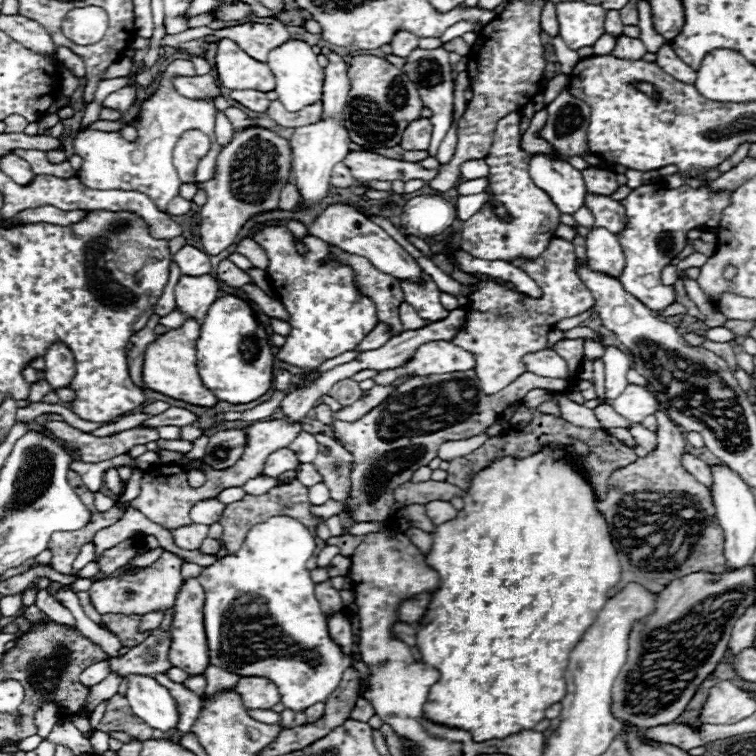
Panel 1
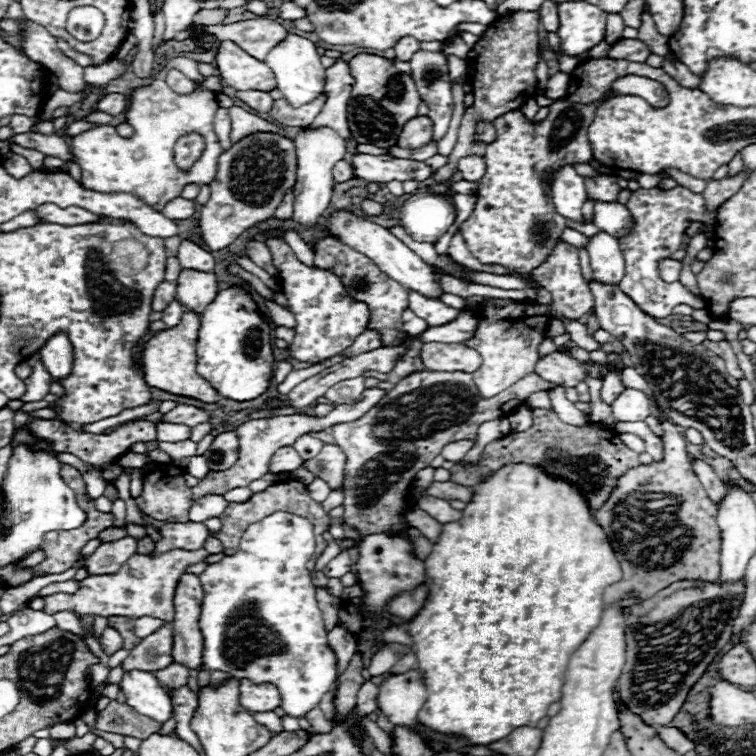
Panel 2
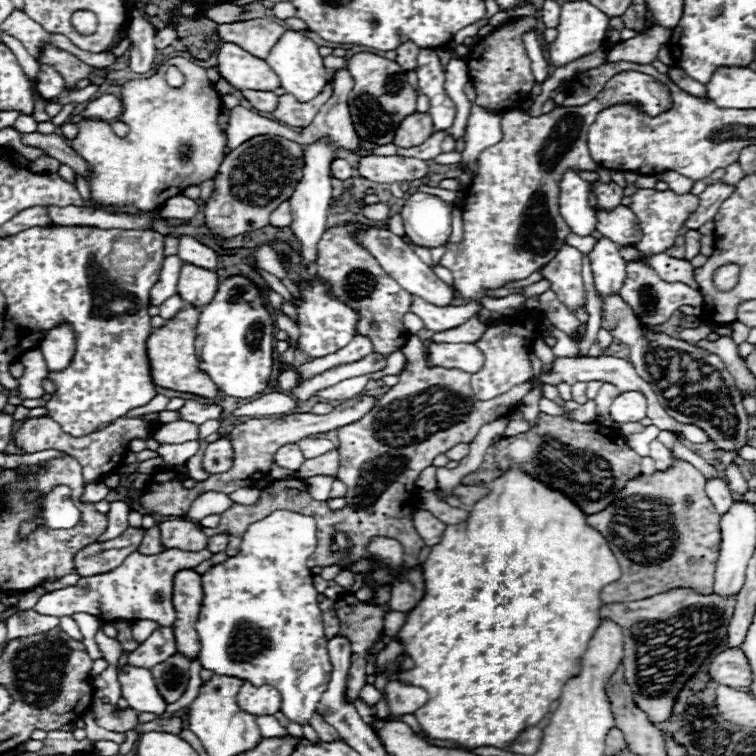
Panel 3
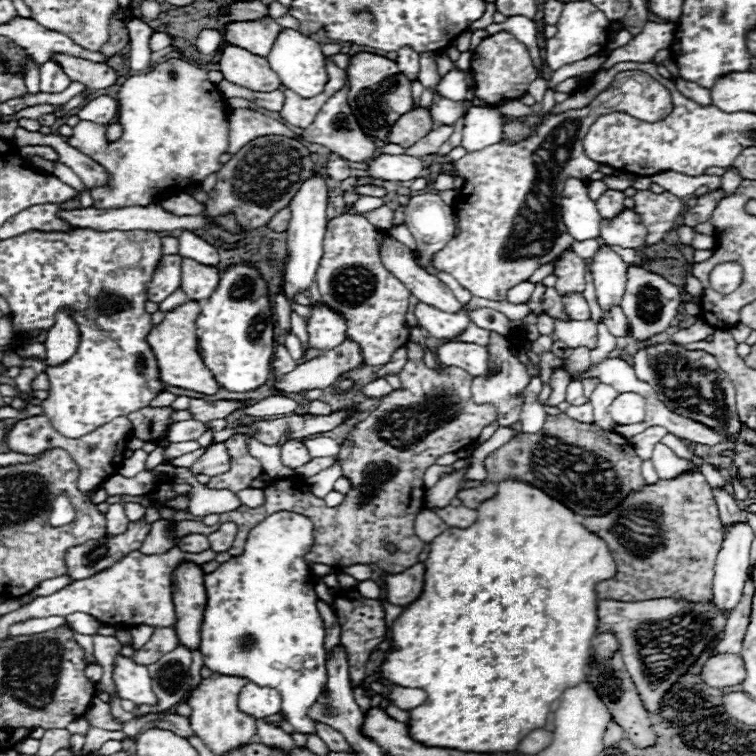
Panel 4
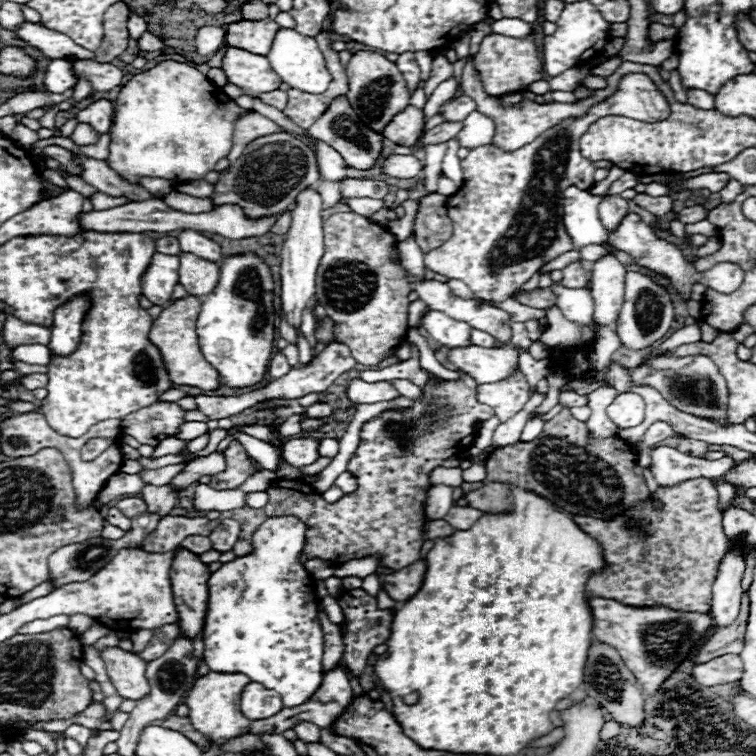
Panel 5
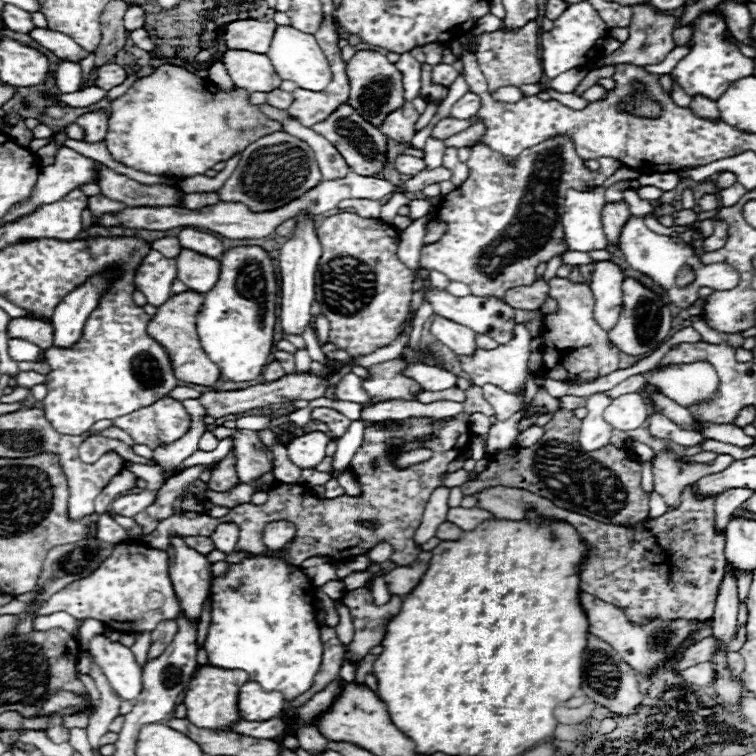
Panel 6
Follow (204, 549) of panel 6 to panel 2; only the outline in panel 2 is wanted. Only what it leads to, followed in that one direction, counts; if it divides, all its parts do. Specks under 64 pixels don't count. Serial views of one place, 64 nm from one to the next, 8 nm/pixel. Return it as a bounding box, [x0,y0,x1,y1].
[151,522,208,556]

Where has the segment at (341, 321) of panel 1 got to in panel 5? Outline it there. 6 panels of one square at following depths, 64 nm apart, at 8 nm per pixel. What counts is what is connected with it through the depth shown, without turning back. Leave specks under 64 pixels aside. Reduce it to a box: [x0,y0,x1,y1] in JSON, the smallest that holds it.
[316,318,334,344]

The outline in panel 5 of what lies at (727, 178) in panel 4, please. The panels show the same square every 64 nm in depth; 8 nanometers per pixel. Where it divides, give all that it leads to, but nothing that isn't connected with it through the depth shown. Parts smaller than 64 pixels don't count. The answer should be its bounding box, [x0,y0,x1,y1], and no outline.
[720,178,744,202]

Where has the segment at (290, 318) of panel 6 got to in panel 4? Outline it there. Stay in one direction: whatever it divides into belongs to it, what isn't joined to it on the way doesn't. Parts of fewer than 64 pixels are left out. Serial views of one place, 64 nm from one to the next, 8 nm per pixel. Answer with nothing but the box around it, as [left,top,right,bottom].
[284,176,328,302]

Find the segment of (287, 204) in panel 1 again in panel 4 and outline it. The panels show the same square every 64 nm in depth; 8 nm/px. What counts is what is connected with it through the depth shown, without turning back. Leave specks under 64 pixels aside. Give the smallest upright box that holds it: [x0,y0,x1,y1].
[268,208,290,232]

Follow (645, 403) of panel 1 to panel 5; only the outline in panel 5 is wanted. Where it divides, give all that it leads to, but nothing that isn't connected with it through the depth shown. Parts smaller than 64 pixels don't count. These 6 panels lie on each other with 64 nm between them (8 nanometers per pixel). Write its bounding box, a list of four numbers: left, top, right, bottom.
[606,392,646,428]

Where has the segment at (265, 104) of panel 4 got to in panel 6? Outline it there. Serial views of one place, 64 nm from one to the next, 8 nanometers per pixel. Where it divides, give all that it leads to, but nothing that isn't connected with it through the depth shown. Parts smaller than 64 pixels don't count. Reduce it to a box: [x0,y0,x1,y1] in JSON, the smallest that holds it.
[266,90,294,110]

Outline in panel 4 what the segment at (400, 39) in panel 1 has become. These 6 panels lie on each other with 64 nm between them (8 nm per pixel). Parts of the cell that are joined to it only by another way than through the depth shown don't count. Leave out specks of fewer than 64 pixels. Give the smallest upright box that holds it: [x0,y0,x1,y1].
[396,48,420,82]

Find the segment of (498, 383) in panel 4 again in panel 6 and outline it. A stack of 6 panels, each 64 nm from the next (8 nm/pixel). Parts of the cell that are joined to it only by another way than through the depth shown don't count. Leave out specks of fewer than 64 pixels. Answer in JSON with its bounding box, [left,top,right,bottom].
[482,384,524,422]

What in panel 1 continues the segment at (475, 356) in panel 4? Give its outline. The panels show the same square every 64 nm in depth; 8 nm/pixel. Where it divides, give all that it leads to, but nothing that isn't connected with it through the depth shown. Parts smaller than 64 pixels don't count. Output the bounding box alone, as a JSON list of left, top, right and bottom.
[374,342,476,384]

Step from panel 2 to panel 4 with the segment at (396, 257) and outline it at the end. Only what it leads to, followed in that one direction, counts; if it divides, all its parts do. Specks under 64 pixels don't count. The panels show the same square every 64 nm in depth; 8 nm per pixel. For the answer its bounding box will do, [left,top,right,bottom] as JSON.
[382,234,464,314]

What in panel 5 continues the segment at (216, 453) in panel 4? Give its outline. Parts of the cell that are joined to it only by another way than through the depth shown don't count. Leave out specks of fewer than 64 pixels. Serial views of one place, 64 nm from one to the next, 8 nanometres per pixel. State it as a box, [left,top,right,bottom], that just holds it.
[170,454,226,490]

